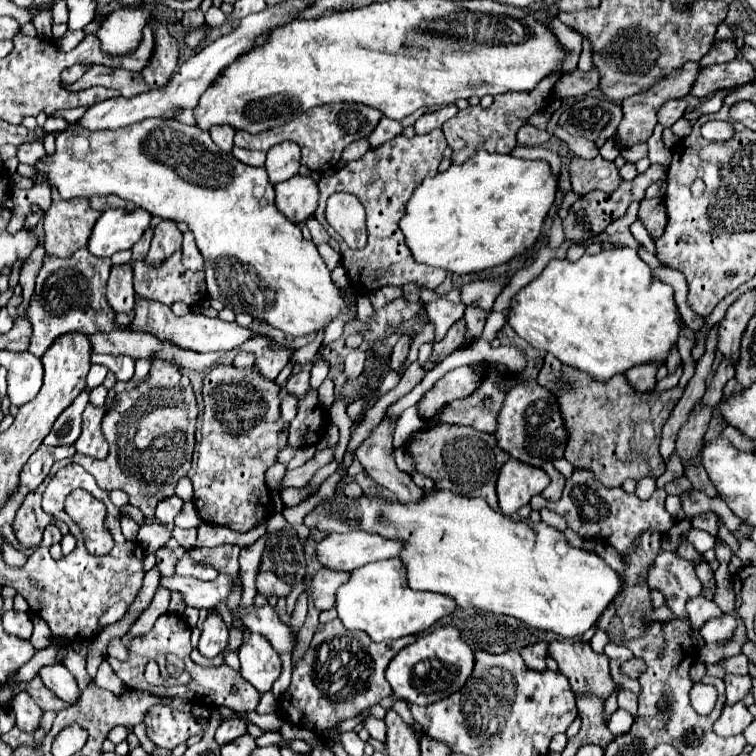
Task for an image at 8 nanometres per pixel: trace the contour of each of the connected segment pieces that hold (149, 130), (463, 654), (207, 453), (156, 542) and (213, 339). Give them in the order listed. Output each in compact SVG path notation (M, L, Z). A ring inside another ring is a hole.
M148 119L116 131L88 133L80 129L78 123L72 123L56 135L54 155L42 157L34 165L34 171L38 183L46 181L50 187L58 189L64 199L118 195L152 215L188 223L206 261L208 295L234 313L248 313L286 335L316 333L318 329L326 329L332 319L350 313L350 301L344 297L344 289L332 281L332 271L326 267L316 245L306 241L300 227L286 221L276 209L274 187L268 181L266 169L240 163L232 153L224 153L210 139L210 133L198 127L182 125L174 119Z
M446 625L436 627L434 631L418 637L416 643L404 647L386 667L386 681L396 697L416 705L430 705L460 691L468 681L468 675L472 675L472 669L474 651L468 649L456 627Z
M214 367L202 387L204 421L198 469L192 477L194 505L206 523L218 523L234 531L250 531L274 513L266 485L266 469L288 445L288 425L280 419L280 387L266 381L256 367Z
M144 523L140 527L140 533L138 533L138 545L144 549L144 551L156 551L160 549L166 541L172 537L171 532L166 525L158 525L158 523Z
M136 297L136 315L132 319L134 329L148 331L156 335L158 339L170 341L182 349L198 351L198 353L210 353L210 351L230 351L234 347L240 347L244 341L256 337L256 333L248 327L234 323L226 323L222 319L210 319L206 315L194 315L188 313L186 317L176 317L168 305L160 305L160 301L144 301L144 297Z

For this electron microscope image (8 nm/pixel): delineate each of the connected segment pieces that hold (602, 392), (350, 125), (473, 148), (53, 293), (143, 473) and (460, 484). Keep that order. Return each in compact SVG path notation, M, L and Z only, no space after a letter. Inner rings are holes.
M552 353L544 357L538 383L552 389L558 397L568 429L564 457L576 469L590 469L602 485L620 485L624 475L626 479L634 477L640 481L642 477L658 477L666 471L666 463L658 451L660 431L682 397L680 387L664 393L636 393L624 375L616 375L610 381L592 381L586 373L560 363Z
M344 103L344 105L322 105L316 109L310 109L306 113L300 113L300 117L292 119L288 125L250 135L246 131L238 131L234 137L234 145L242 149L256 149L256 151L268 151L274 143L282 141L296 141L302 149L302 165L306 165L310 171L318 173L328 173L336 167L340 161L340 153L346 145L352 141L358 141L362 137L368 137L376 123L380 121L382 113L378 109L366 107L366 105L354 105L354 103Z
M542 81L536 89L528 93L504 93L496 95L494 103L488 109L482 109L480 105L470 105L464 111L458 111L456 117L444 125L444 135L448 141L448 147L452 149L452 165L460 165L472 155L476 155L480 149L490 153L510 153L516 147L516 131L524 125L526 117L532 113L542 111L548 105L548 95L552 93L554 81Z
M80 249L68 259L46 255L28 307L28 319L34 329L28 349L30 353L42 357L44 351L64 333L116 331L116 315L106 301L106 281L110 269L112 269L112 261L108 257L92 257L88 249Z
M154 361L150 379L130 391L120 391L116 399L116 407L102 419L104 437L110 441L108 457L100 461L90 455L76 453L68 461L84 465L84 469L94 475L98 487L106 491L126 491L130 495L130 503L140 507L146 519L152 519L156 505L164 497L174 495L176 483L186 477L192 467L198 417L196 393L190 379L180 373L180 369L164 361ZM188 413L192 413L192 417Z
M436 423L432 427L414 431L408 437L408 453L414 459L414 467L418 473L436 481L436 487L448 489L460 495L484 497L492 509L498 509L496 495L496 477L500 467L510 459L508 453L498 449L498 441L494 435L480 433L472 427L458 427L448 423Z

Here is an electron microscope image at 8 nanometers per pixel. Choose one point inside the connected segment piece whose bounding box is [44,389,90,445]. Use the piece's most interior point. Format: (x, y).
(66, 430)

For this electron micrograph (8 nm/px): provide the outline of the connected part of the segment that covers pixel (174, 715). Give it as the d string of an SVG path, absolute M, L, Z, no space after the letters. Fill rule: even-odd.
M154 705L148 709L144 723L148 727L148 737L164 749L174 749L176 745L186 743L192 735L206 731L192 713L184 713L168 705Z

